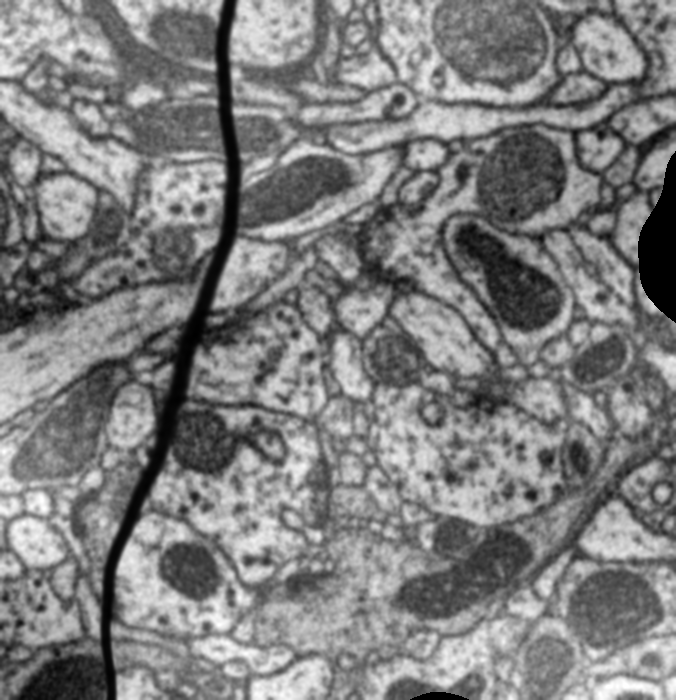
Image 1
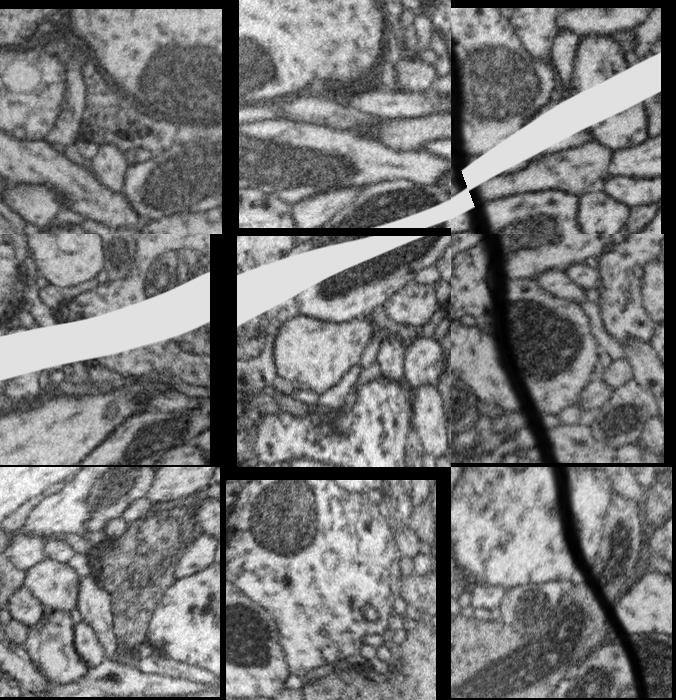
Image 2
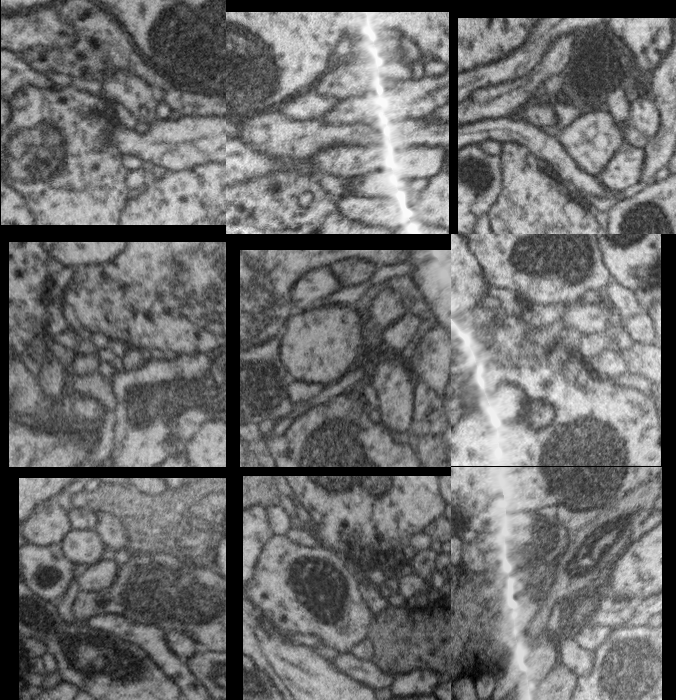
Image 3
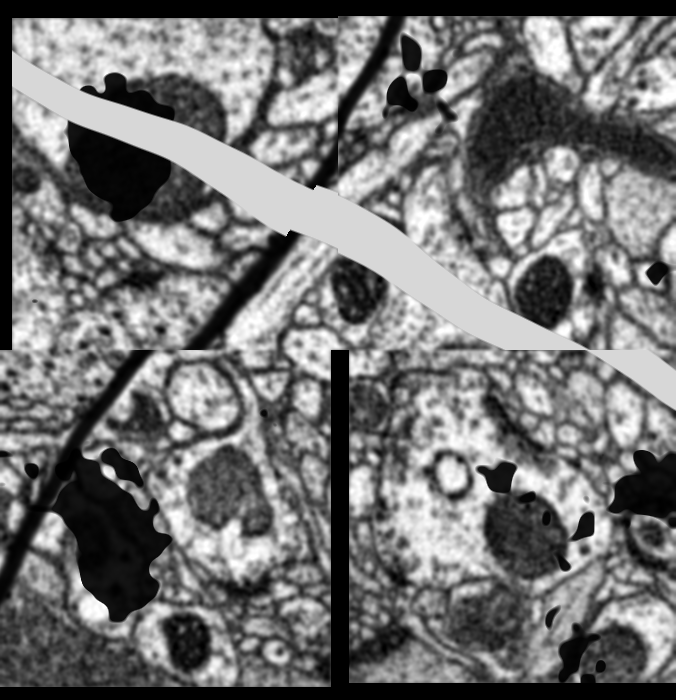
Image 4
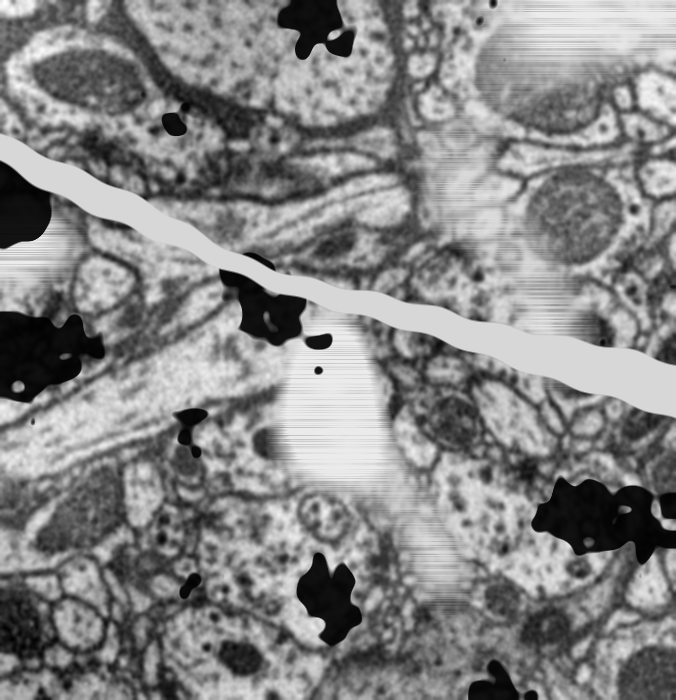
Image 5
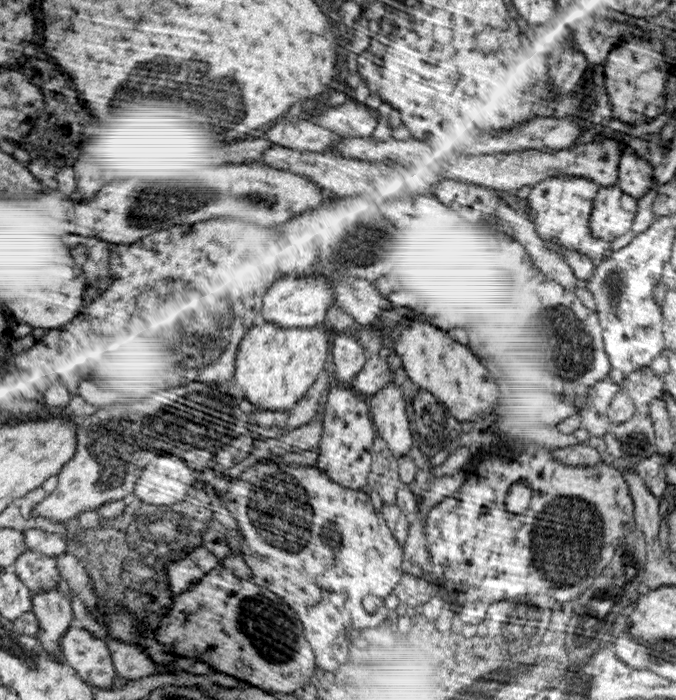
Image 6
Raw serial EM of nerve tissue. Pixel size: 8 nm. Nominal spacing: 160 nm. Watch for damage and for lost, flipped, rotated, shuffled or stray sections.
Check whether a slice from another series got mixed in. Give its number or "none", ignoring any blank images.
none

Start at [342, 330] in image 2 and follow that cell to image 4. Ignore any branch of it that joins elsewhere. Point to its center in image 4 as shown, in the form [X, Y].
[204, 399]

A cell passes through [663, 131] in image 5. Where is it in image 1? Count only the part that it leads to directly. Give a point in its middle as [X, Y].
[580, 88]

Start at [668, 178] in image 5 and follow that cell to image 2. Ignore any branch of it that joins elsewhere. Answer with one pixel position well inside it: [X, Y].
[602, 217]

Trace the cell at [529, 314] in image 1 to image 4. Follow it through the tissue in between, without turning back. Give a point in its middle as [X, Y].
[432, 342]

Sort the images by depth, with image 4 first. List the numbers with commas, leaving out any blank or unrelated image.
4, 3, 6, 2, 1, 5

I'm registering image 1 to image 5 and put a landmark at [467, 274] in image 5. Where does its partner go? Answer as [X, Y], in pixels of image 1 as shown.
[409, 238]

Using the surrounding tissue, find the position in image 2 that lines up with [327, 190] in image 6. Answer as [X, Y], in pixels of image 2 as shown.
[362, 152]

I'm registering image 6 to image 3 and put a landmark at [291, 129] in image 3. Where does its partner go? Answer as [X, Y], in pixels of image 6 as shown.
[251, 155]

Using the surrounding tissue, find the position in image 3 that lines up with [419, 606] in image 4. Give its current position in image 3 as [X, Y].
[483, 547]

